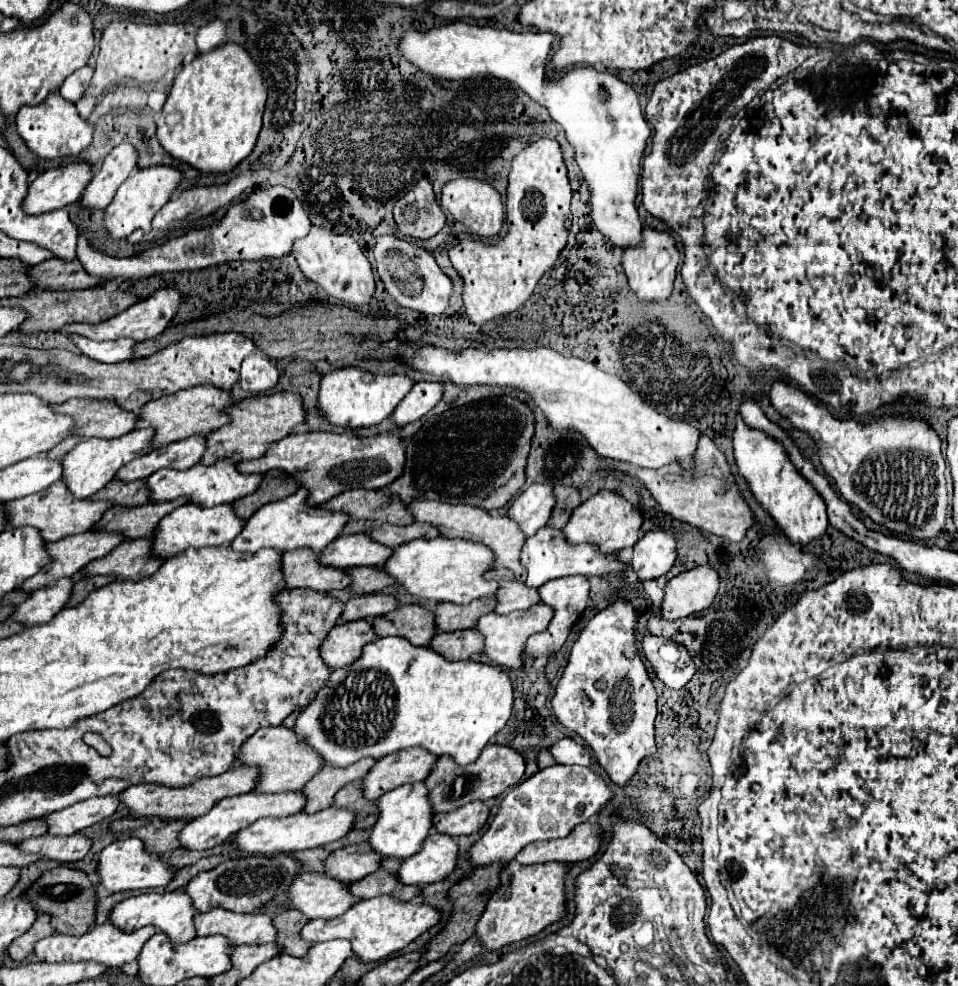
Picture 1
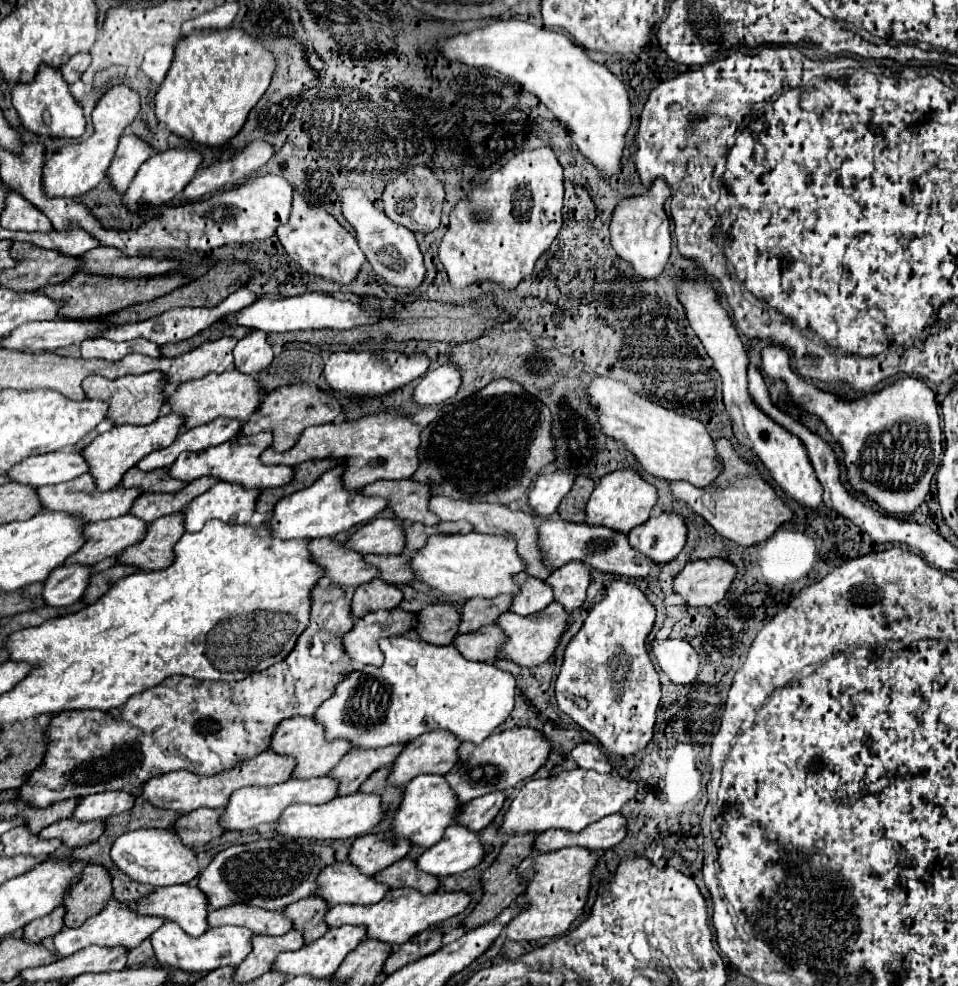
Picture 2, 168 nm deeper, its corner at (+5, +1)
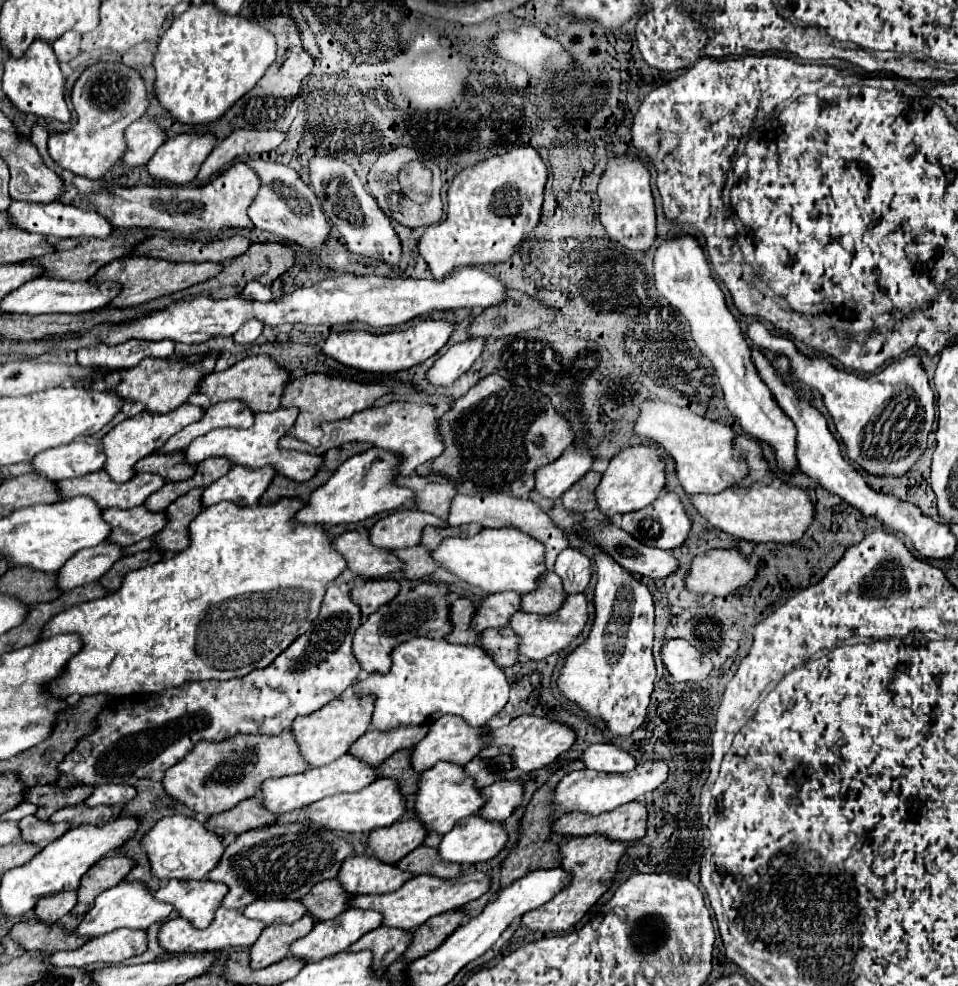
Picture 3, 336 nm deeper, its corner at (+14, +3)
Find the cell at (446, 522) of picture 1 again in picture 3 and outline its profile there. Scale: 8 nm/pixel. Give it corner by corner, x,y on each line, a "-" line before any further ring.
486,494
486,496
456,496
452,498
452,506
450,506
450,514
448,514
448,524
450,526
460,526
460,524
468,524
468,522
476,522
482,524
484,528
504,528
504,526
516,526
518,530
522,530
524,534
530,534
532,538
536,538
538,542
544,544
546,550
546,570
552,570
556,556
568,546
568,540
562,532
562,528
558,528
542,510
538,504
534,504
532,500
522,500
522,498
514,498
514,496
506,496
506,494

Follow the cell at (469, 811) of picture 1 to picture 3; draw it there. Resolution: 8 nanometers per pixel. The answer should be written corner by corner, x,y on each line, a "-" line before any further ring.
500,780
480,790
480,794
484,794
486,800
484,806
480,808
480,818
500,824
522,802
522,784
512,780

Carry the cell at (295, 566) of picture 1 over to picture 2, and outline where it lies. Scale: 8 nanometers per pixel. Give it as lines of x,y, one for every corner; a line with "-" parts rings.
315,538
309,544
317,564
325,568
325,578
339,586
361,586
379,576
375,566
369,566
363,554
345,548
345,544
335,542
333,538

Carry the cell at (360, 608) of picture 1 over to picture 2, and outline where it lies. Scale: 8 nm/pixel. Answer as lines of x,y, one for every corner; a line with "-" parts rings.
375,578
373,582
359,586
355,590
351,610
353,610
355,618
361,618
367,612
397,608
401,604
401,600
403,600
403,592
397,586
387,584
381,578

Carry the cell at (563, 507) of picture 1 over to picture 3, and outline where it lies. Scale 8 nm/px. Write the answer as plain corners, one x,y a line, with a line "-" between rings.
590,470
584,478
580,478
572,488
568,488
560,498
566,510
578,512
578,514
586,514
592,512
596,508
596,500
594,500
594,488
600,484
602,474

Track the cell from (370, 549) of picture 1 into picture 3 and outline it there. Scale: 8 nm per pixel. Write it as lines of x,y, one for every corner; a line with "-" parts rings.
398,510
380,518
370,530
368,540
372,546
380,546
386,550
398,550
416,546
420,542
420,534
424,526
448,526
446,520
434,518
432,514
420,510

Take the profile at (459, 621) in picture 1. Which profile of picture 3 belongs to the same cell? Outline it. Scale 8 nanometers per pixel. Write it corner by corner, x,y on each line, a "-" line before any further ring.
500,592
486,596
472,616
472,630
482,632
486,628
502,628
508,624
510,616
520,610
520,594

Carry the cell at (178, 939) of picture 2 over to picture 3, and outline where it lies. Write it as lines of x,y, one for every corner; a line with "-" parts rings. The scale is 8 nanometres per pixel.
218,908
216,918
204,930
194,930
184,918
172,918
168,922
164,922
160,926
160,930
158,930
158,944
166,952
180,952
180,954
182,952
188,952
188,954
196,954
196,952
220,952
220,950
228,950
228,948
250,948
258,940
262,928
264,928
262,922
248,920
238,910

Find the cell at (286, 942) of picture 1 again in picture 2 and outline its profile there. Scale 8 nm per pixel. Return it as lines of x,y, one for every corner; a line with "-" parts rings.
309,896
303,898
295,904
289,904
285,908
285,916
289,916
295,924
295,928
299,928
305,936
305,942
313,942
317,938
321,938
329,926
325,922
325,914
327,914
329,906
321,896

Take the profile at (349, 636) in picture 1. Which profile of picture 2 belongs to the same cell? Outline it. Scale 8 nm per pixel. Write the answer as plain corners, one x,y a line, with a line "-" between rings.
401,608
371,612
365,618
355,620
353,630
345,636
345,652
357,664
383,664
383,652
379,650
379,638
405,636
417,624
413,612
405,612

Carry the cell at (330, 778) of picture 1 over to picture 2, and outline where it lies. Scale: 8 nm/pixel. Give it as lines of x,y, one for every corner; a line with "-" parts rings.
395,744
393,748
371,748
371,750
353,748
351,752
347,752
347,756
343,756
337,768
329,772
329,776
337,776
341,784
339,794
353,794
375,770
391,766
395,758
403,752
403,748
405,748
403,744

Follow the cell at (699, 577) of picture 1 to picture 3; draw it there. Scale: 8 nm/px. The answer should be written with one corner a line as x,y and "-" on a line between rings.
708,550
692,558
684,586
694,594
726,596
748,584
756,570
758,566
750,564
738,550

